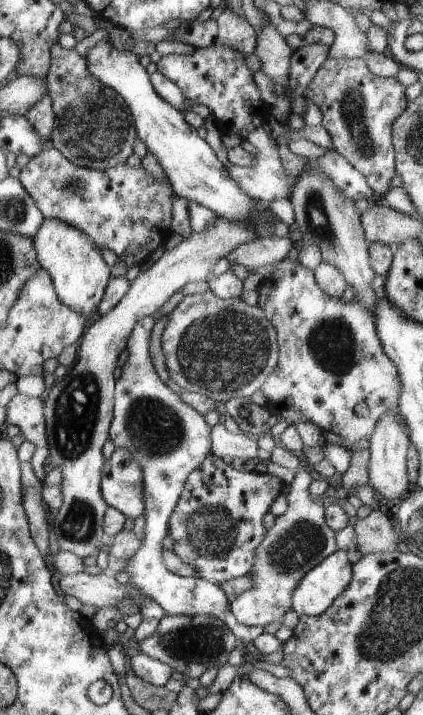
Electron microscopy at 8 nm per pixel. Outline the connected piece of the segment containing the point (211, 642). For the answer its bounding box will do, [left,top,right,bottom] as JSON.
[135,615,239,679]

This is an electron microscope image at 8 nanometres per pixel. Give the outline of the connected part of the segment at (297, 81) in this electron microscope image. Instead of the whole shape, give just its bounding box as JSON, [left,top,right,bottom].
[288,44,330,95]

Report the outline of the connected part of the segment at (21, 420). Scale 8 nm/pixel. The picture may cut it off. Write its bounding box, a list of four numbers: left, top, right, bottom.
[6,393,49,482]

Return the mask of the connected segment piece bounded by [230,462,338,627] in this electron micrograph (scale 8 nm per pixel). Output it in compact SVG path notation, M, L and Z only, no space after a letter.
M303 462L296 470L290 492L286 495L289 507L276 518L274 526L266 531L262 544L254 552L252 588L230 603L232 614L241 625L265 627L270 622L282 620L291 610L292 594L298 582L306 572L338 550L336 533L326 524L325 506L318 505L310 498L309 486L313 481L310 469Z

